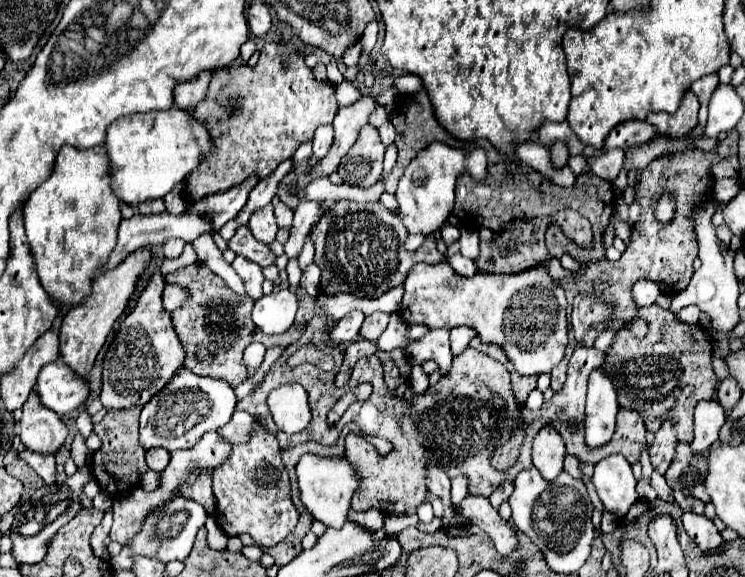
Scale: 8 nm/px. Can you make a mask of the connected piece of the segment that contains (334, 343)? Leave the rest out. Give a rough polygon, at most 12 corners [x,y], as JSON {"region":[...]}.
{"region":[[352,311],[328,331],[328,345],[358,339],[364,313]]}

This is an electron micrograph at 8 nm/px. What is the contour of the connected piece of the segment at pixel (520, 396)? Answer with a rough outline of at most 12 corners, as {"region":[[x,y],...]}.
{"region":[[512,363],[508,371],[512,375],[518,405],[524,407],[528,393],[536,389],[536,377],[518,375]]}

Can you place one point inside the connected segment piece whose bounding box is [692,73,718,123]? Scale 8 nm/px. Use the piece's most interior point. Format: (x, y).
(704, 87)

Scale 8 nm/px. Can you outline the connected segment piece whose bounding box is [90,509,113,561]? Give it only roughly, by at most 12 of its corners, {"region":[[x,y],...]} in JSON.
{"region":[[104,513],[101,524],[90,539],[93,553],[108,561],[111,556],[104,545],[109,536],[113,513]]}

